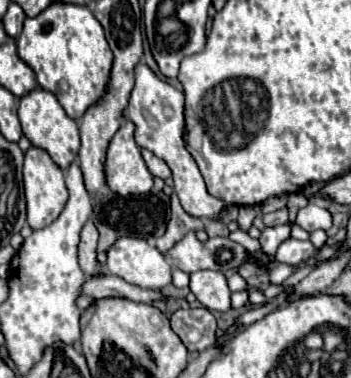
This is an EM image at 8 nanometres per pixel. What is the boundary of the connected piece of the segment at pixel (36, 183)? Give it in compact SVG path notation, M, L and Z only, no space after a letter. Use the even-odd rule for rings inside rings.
M31 147L25 153L25 167L23 167L23 187L27 199L27 225L31 229L43 229L59 217L67 203L67 187L63 179L63 171L51 161L51 157L37 147Z

